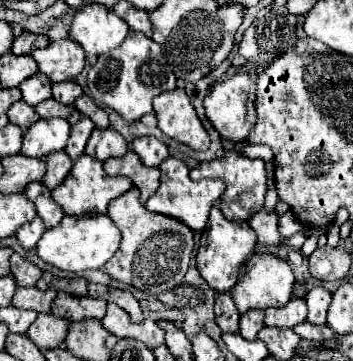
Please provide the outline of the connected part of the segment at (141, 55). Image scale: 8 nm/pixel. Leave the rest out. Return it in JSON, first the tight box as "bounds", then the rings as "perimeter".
{"bounds":[87,31,175,121],"perimeter":[[[131,31],[125,43],[121,43],[115,51],[99,55],[97,63],[89,69],[87,85],[95,103],[115,109],[127,121],[137,121],[141,115],[153,111],[151,101],[155,95],[175,89],[175,75],[165,61],[161,45],[143,33]]]}

